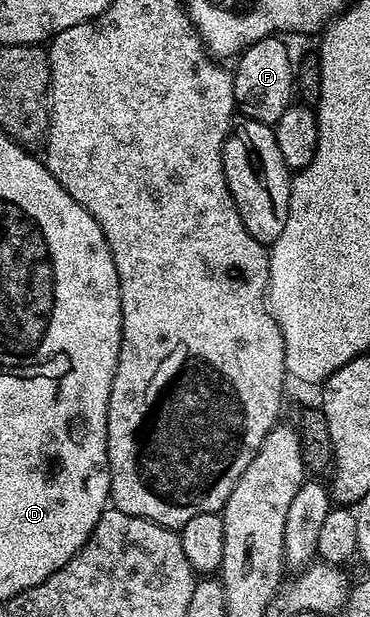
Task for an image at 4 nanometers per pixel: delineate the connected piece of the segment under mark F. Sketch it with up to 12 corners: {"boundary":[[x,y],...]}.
{"boundary":[[258,39],[232,73],[236,108],[275,126],[294,101],[294,57]]}

